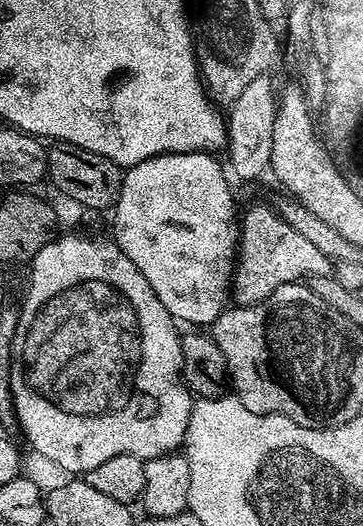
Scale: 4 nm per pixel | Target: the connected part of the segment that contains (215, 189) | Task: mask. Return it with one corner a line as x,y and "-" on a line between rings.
189,151
188,153
176,153
175,155
157,155
151,159
145,159
129,168
122,176
122,188
119,190
117,203
112,208
114,214
114,235
113,242
144,273
144,281
152,285
152,293
160,297
160,305
168,309
168,313
173,315
175,320
182,319
186,325
202,325
198,323
213,324
215,319
220,317
220,313
225,311
228,306
228,296
232,291
232,276
236,266
236,252
238,250
238,241
240,238
240,215
234,212
234,195
230,192
230,183
226,180
226,175
222,172
222,167
217,163
213,154
204,151

